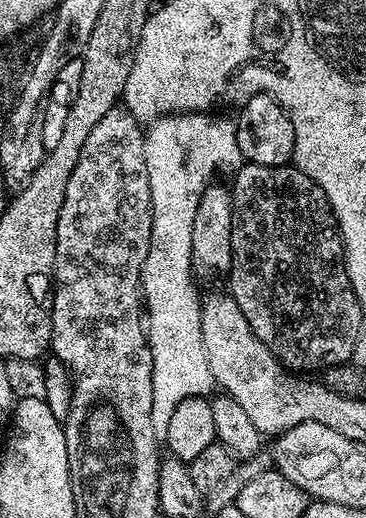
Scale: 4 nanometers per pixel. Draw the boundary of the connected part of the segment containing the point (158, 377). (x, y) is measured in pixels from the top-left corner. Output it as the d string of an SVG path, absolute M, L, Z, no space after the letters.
M209 112L205 113L167 113L159 115L149 122L148 128L145 130L144 136L146 145L144 146L144 155L148 163L148 187L150 188L150 214L152 215L152 227L150 228L150 246L148 247L148 255L142 264L142 299L144 302L144 324L146 326L146 335L150 339L150 350L152 351L152 427L154 432L162 435L165 434L168 422L172 419L172 411L176 411L176 407L180 407L180 403L184 403L184 399L192 399L193 397L206 397L215 392L216 386L214 376L208 367L208 355L204 355L204 339L200 335L200 315L202 314L202 306L200 304L200 293L194 290L195 278L192 276L192 219L196 215L196 203L200 199L200 195L204 192L207 185L215 180L214 173L218 173L221 169L230 169L229 171L237 170L238 166L243 164L244 158L240 147L236 143L236 125L233 120L230 121L226 117L210 117Z

